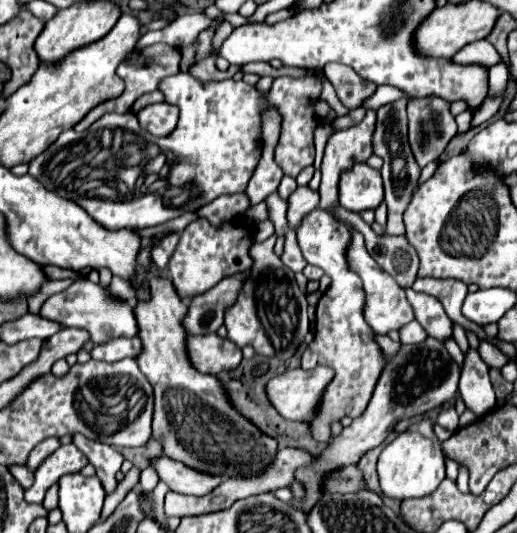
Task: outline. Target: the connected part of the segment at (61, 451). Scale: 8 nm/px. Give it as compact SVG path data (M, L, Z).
M72 443L58 447L56 453L52 453L44 461L44 465L40 465L40 469L36 469L34 485L30 489L26 489L24 499L30 503L42 503L44 493L50 485L58 483L58 479L62 475L82 471L86 467L86 463L88 463L88 459L84 457L84 453L80 453Z

